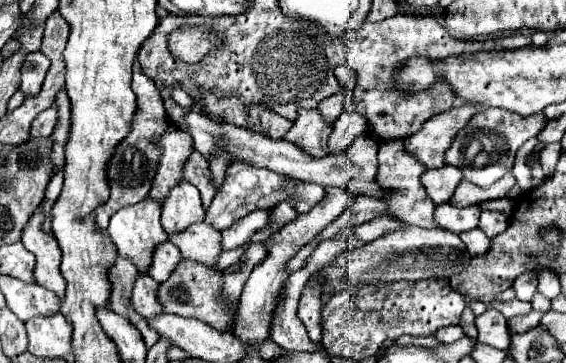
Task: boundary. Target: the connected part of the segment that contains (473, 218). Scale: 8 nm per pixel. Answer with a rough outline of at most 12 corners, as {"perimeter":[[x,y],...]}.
{"perimeter":[[436,206],[434,218],[454,234],[476,228],[480,206]]}

